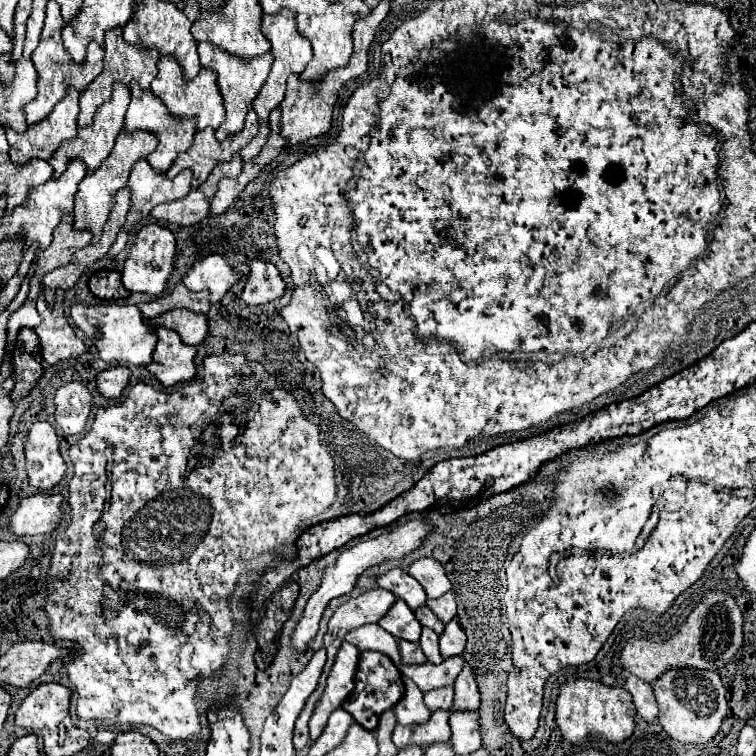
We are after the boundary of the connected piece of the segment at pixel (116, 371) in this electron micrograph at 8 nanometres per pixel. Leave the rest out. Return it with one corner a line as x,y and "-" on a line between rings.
123,366
109,368
95,376
97,392
105,398
117,398
123,392
123,388
127,386
127,382
129,382
129,370

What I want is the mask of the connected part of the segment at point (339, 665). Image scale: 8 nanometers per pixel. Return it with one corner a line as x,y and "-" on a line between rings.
343,642
337,652
337,660
331,668
331,674
327,678
327,688
325,688
323,696
319,698
315,712
309,720
309,738
311,740
317,740
321,736
331,712
337,710
343,704
343,700
351,694
351,690
355,688
357,662
359,662
359,650
353,648
353,644

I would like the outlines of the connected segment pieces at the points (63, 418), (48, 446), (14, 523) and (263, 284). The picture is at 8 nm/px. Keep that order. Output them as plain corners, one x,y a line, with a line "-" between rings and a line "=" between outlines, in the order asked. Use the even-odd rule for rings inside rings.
69,382
55,394
55,420
63,434
81,434
91,412
91,392
81,382
=
35,422
25,442
29,484
41,492
51,490
65,476
65,462
59,454
59,438
49,422
=
35,494
23,498
9,518
15,536
37,536
53,532
61,522
61,494
=
259,258
247,260
249,274
245,276
241,300
245,304
267,304
275,298
279,298
285,292
285,282
279,274
279,270
271,262
263,262

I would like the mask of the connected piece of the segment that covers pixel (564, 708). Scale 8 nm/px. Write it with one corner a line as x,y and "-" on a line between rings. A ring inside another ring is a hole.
575,680
561,686
557,696
557,726
565,740
583,744
591,738
601,738
611,744
625,742
635,728
635,706
627,690
611,688
593,680

